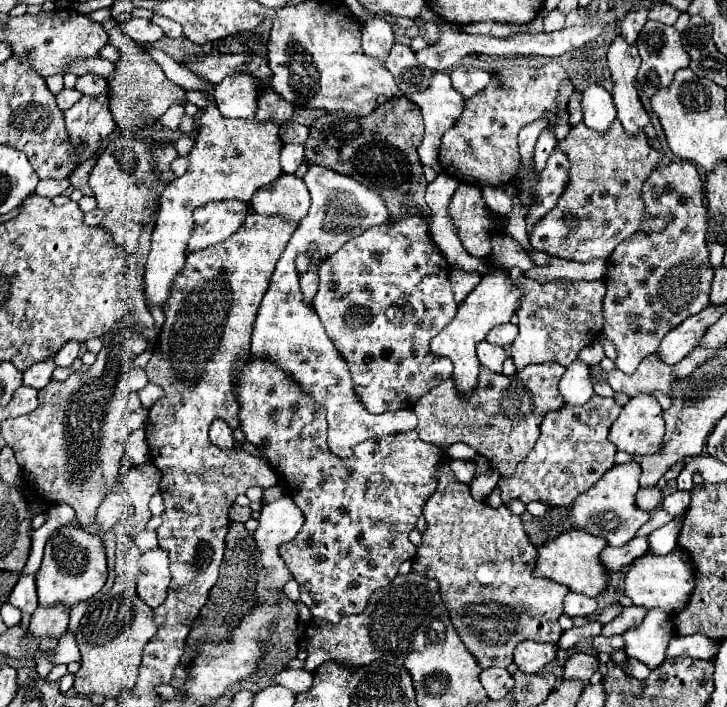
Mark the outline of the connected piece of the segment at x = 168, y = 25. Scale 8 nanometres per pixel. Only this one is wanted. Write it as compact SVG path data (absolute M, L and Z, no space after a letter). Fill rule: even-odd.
M153 16L151 20L161 26L161 30L165 32L165 36L169 36L169 38L179 38L179 36L183 36L183 30L181 30L181 24L179 24L179 22L169 20L169 18L163 18L163 16Z

